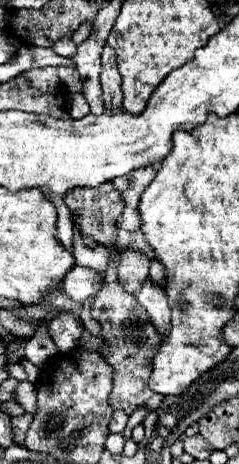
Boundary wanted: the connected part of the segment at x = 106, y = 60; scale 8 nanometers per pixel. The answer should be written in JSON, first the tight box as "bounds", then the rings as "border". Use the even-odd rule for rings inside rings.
{"bounds":[101,46,121,110],"border":[[[105,46],[103,50],[103,68],[101,68],[101,84],[103,84],[103,100],[107,110],[121,108],[121,76],[115,62],[115,50],[111,46]]]}

